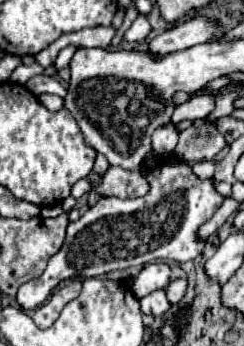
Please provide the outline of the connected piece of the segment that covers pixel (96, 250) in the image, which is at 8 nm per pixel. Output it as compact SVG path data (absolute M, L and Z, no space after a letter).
M161 159L155 167L145 167L145 163L141 163L139 169L149 183L149 193L135 199L101 197L77 221L69 223L65 243L59 253L49 259L43 275L19 287L17 303L25 311L39 307L51 291L69 277L97 277L113 269L151 263L151 259L183 263L203 253L205 239L199 239L197 231L207 219L211 219L225 199L215 189L215 179L199 179L191 165L181 159Z

